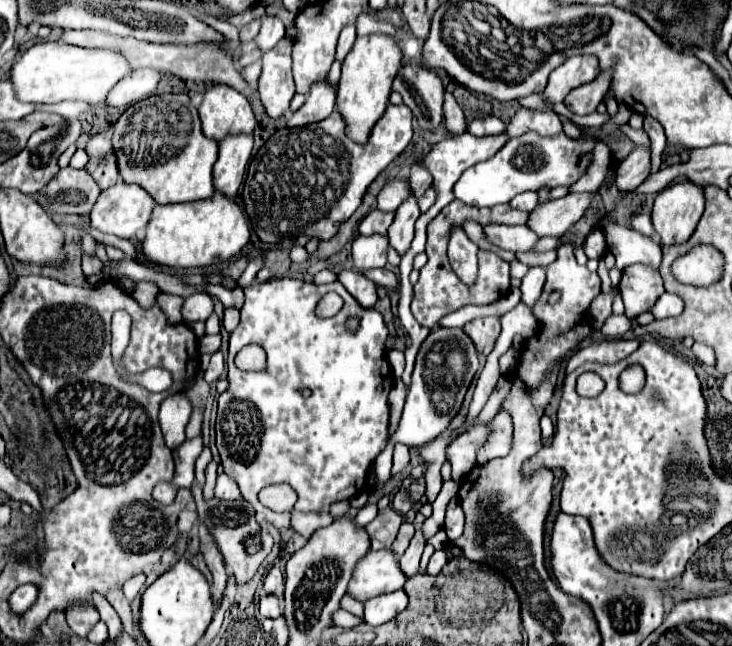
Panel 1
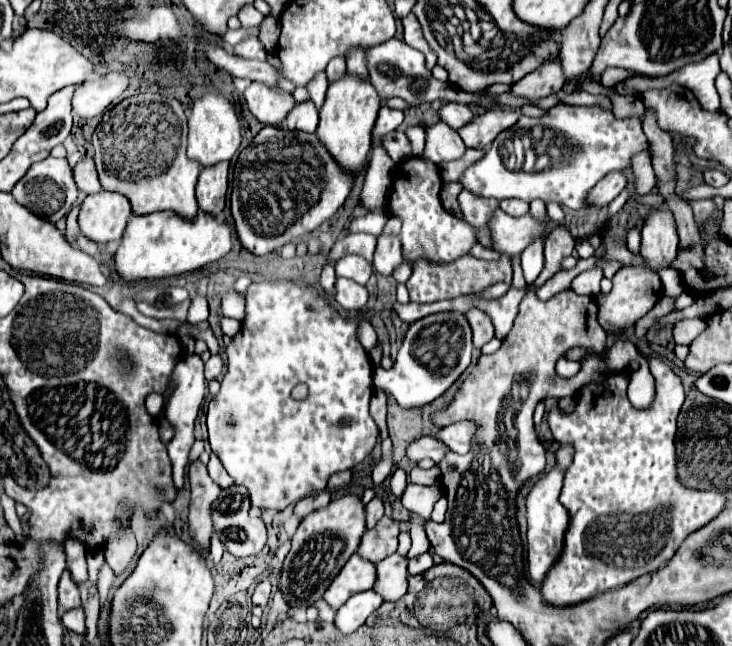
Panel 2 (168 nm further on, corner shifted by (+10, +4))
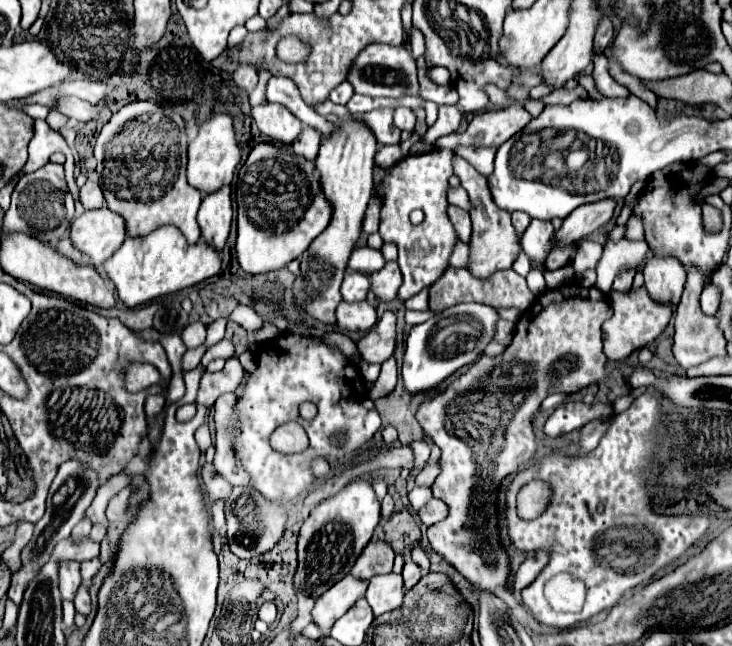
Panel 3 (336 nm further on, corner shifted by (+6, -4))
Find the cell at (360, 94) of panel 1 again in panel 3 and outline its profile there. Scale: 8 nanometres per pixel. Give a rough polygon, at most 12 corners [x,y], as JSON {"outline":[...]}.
{"outline":[[346,118],[316,156],[334,212],[294,302],[336,324],[346,262],[374,194],[378,142]]}

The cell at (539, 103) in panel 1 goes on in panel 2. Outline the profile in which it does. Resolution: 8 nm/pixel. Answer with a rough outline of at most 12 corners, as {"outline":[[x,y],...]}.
{"outline":[[398,38],[366,50],[380,98],[410,106],[443,98],[490,108],[496,102],[432,76],[424,54]]}

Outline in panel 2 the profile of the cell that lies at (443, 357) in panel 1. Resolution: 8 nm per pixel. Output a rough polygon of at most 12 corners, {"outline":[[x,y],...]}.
{"outline":[[462,312],[410,324],[374,387],[402,408],[442,396],[470,366]]}

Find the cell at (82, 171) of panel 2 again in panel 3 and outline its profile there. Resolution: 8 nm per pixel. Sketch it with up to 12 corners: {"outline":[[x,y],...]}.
{"outline":[[86,180],[80,202],[86,210],[104,208],[100,184]]}

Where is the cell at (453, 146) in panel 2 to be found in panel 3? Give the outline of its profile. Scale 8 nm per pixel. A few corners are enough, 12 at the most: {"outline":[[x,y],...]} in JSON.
{"outline":[[458,154],[454,174],[468,192],[468,270],[486,278],[512,268],[520,238],[510,212],[490,196],[486,176]]}

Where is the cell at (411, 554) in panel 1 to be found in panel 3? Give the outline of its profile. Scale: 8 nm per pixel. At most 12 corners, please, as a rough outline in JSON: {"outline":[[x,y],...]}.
{"outline":[[402,574],[370,578],[366,600],[374,616],[402,606]]}

